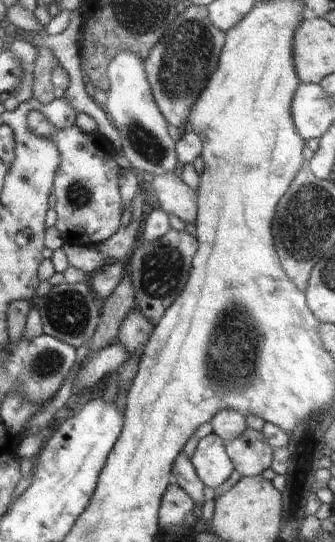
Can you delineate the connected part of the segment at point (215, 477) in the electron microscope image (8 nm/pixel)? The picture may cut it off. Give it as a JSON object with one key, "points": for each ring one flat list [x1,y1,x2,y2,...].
{"points":[[214,433,199,441,191,461,204,485,210,489,218,489,234,471,225,443]]}

